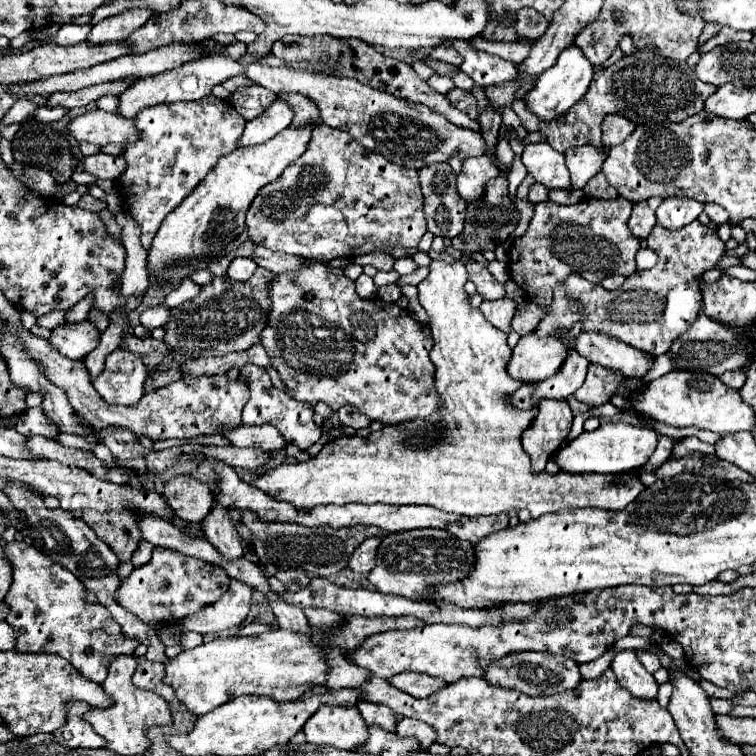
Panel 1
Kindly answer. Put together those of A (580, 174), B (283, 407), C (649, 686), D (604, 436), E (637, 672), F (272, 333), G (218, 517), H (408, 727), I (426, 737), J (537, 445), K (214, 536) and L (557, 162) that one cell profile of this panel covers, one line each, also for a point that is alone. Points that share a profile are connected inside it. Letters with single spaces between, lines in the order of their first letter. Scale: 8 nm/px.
A
B
C E
D
F
G K
H I
J
L

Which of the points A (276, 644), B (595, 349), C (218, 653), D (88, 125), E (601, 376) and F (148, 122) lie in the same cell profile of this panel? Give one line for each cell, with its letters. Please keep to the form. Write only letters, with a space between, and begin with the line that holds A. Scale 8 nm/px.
A C
B
D
E
F

